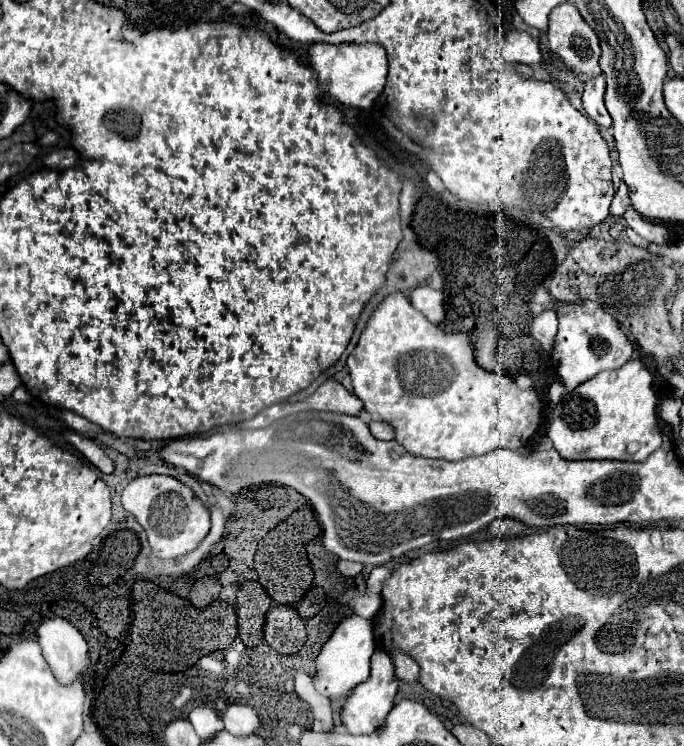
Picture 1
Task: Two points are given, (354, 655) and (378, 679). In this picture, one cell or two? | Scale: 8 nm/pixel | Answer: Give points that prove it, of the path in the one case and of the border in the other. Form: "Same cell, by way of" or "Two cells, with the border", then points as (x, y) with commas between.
Two cells, with the border (340, 702), (350, 694), (350, 691), (356, 685), (363, 683), (369, 678), (371, 656), (376, 652), (376, 649)

